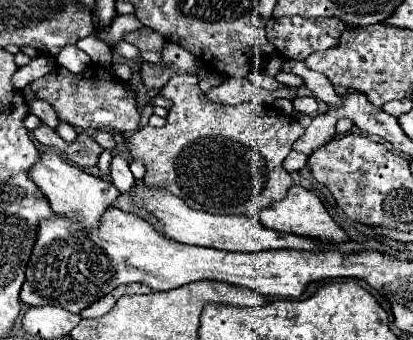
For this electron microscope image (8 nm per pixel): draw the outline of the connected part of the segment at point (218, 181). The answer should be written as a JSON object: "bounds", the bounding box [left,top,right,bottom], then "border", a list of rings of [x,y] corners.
{"bounds":[129,73,303,215],"border":[[[173,73],[169,83],[159,91],[165,99],[171,99],[167,123],[159,129],[143,127],[129,137],[129,155],[145,163],[145,183],[163,185],[173,195],[181,197],[191,209],[221,213],[221,215],[257,215],[271,203],[281,201],[291,189],[291,173],[283,169],[283,161],[289,155],[293,143],[303,135],[303,127],[297,119],[279,115],[273,107],[263,105],[219,105],[203,97],[199,79],[191,73]]]}

